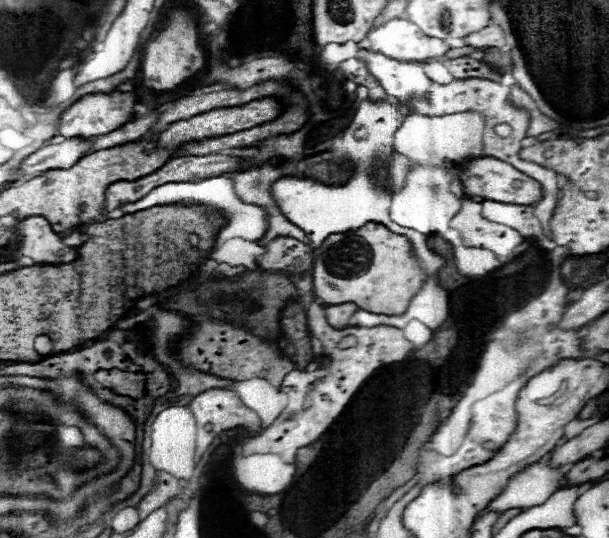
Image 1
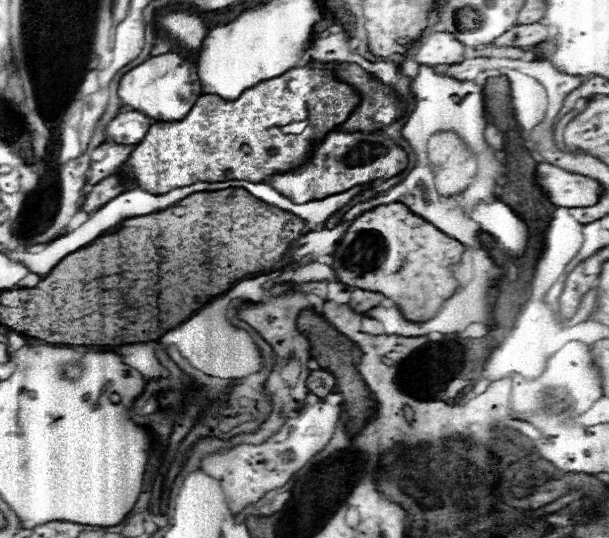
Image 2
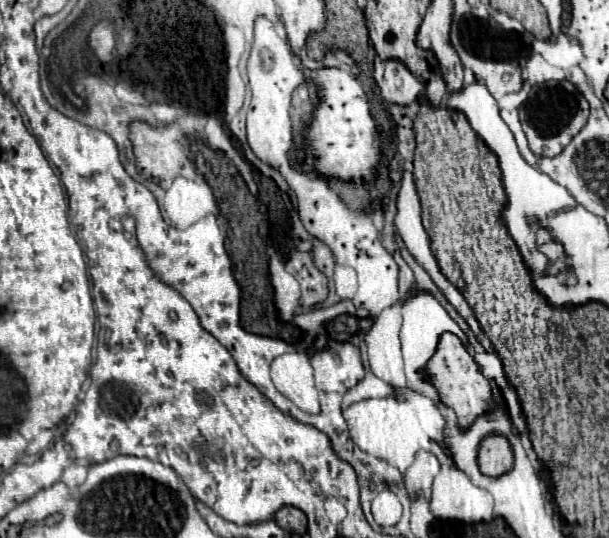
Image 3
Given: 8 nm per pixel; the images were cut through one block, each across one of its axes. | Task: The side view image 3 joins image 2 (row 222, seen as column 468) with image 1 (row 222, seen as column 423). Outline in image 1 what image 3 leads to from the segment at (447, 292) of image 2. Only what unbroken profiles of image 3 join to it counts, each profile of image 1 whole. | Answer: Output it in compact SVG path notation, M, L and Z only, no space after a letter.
M374 222L364 224L360 230L328 236L314 254L312 288L314 296L326 304L354 302L368 312L402 314L410 298L426 280L424 270L418 266L416 256L410 250L410 242Z

